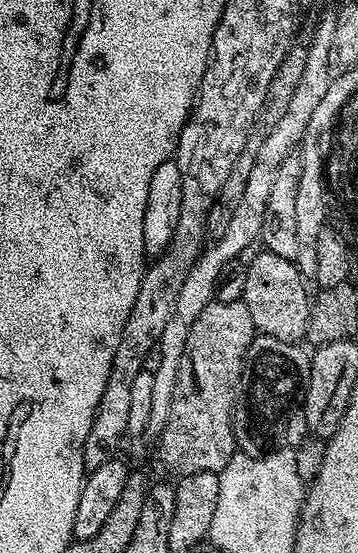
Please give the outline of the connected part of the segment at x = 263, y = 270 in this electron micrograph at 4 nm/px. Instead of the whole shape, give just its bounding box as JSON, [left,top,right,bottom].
[241,250,311,344]

